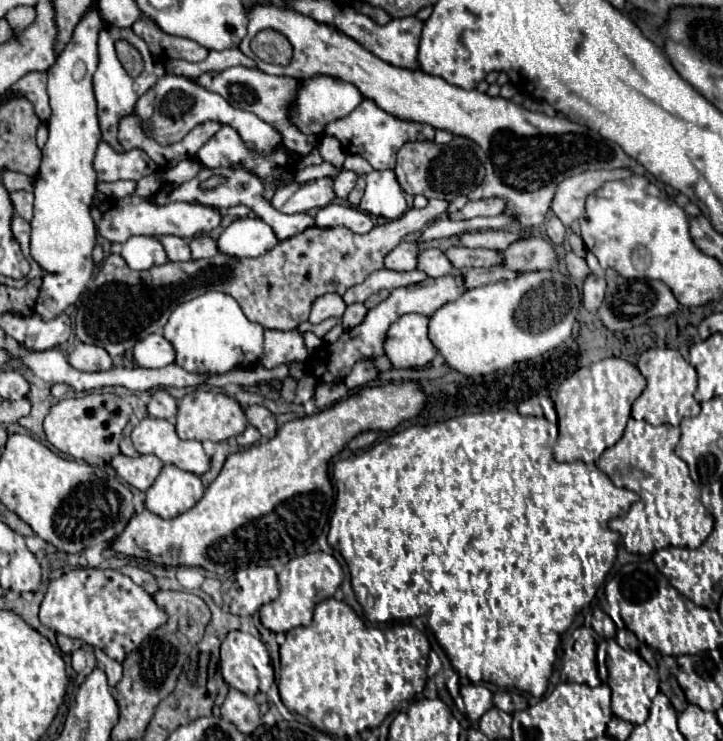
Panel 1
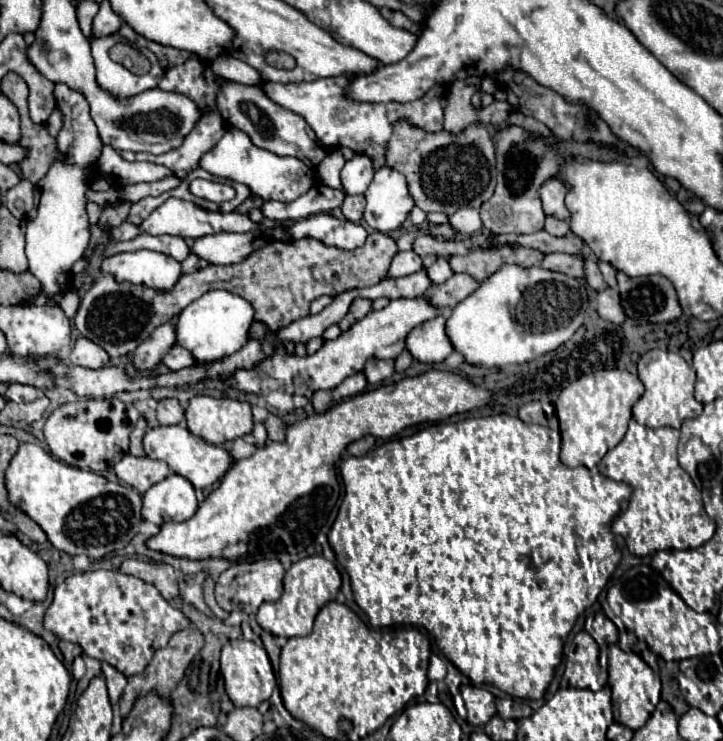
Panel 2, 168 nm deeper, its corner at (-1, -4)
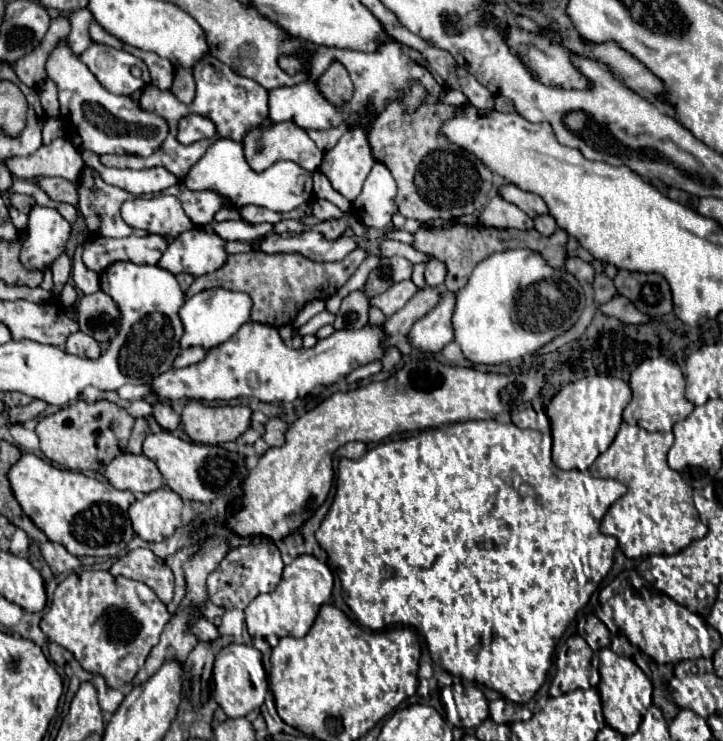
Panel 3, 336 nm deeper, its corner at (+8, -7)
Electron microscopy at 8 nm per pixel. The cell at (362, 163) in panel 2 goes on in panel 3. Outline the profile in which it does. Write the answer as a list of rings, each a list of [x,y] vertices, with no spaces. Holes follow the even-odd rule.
[[[349,128],[339,142],[325,152],[319,172],[325,174],[331,186],[347,200],[355,200],[363,188],[375,160],[367,142],[367,130]]]

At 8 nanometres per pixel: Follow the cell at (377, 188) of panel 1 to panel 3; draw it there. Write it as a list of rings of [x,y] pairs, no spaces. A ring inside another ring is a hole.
[[[375,162],[365,180],[363,192],[353,200],[351,212],[369,228],[383,230],[391,224],[391,216],[397,212],[395,196],[397,184],[391,172],[381,162]]]

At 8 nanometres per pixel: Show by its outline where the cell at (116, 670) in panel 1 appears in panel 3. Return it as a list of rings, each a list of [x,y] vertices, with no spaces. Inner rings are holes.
[[[95,676],[95,678],[93,678],[93,684],[95,684],[97,692],[99,692],[99,706],[101,706],[101,710],[105,710],[105,712],[115,712],[115,710],[119,708],[119,704],[123,702],[125,694],[123,694],[121,690],[109,688],[101,676]]]

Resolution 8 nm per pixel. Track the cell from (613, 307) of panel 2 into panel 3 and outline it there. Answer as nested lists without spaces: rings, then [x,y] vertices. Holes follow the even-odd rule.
[[[615,296],[611,302],[601,306],[603,314],[615,316],[625,324],[645,324],[651,320],[651,316],[645,316],[641,310],[633,308],[631,300],[625,300],[625,296]]]

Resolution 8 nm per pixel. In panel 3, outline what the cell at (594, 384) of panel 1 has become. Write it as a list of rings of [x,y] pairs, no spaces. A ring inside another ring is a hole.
[[[591,374],[589,378],[567,384],[545,408],[551,425],[552,460],[555,466],[561,470],[585,472],[593,460],[613,442],[617,428],[621,426],[621,414],[629,400],[629,384],[613,376]]]

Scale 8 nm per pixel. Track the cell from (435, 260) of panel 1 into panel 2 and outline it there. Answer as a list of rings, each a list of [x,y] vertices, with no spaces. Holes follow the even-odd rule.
[[[438,257],[430,267],[428,267],[428,277],[434,285],[440,285],[442,281],[450,279],[454,275],[454,271],[450,269],[448,265],[448,259],[446,257]]]

